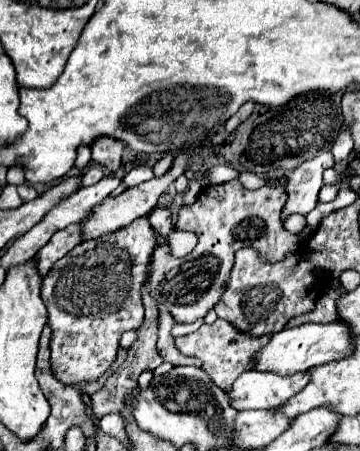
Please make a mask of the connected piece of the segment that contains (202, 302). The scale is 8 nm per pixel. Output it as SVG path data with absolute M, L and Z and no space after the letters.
M231 180L217 186L207 186L193 204L181 206L177 216L177 230L191 230L199 236L193 252L183 258L175 258L169 248L155 248L151 272L149 272L149 294L153 300L179 324L191 324L205 318L205 314L217 304L225 290L229 272L233 266L233 254L239 248L251 246L261 252L265 260L281 260L285 254L299 248L299 236L285 230L281 224L281 208L285 206L287 194L281 188L259 188L245 190L239 180Z

